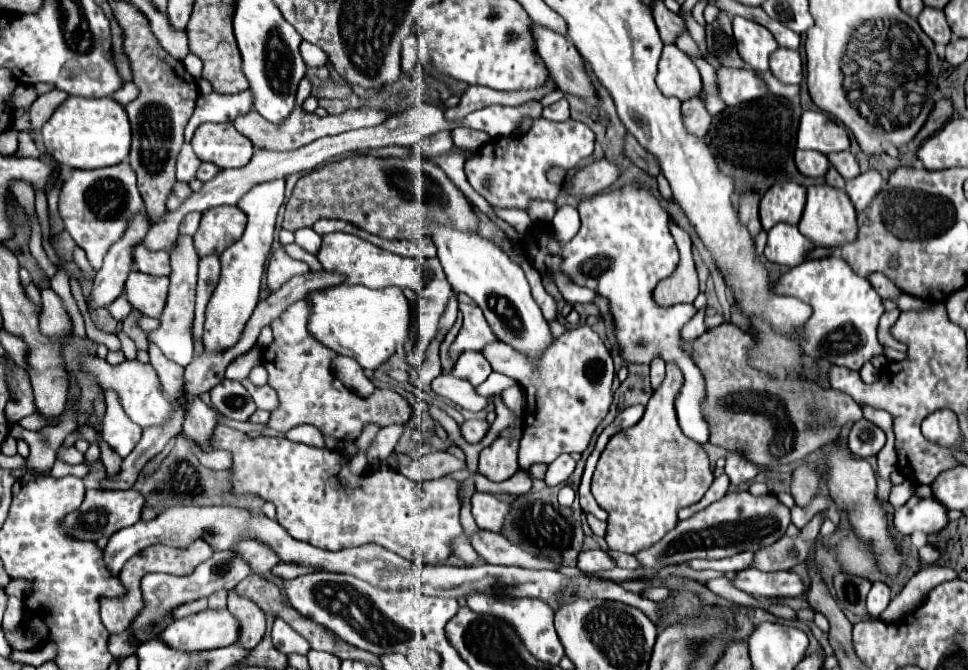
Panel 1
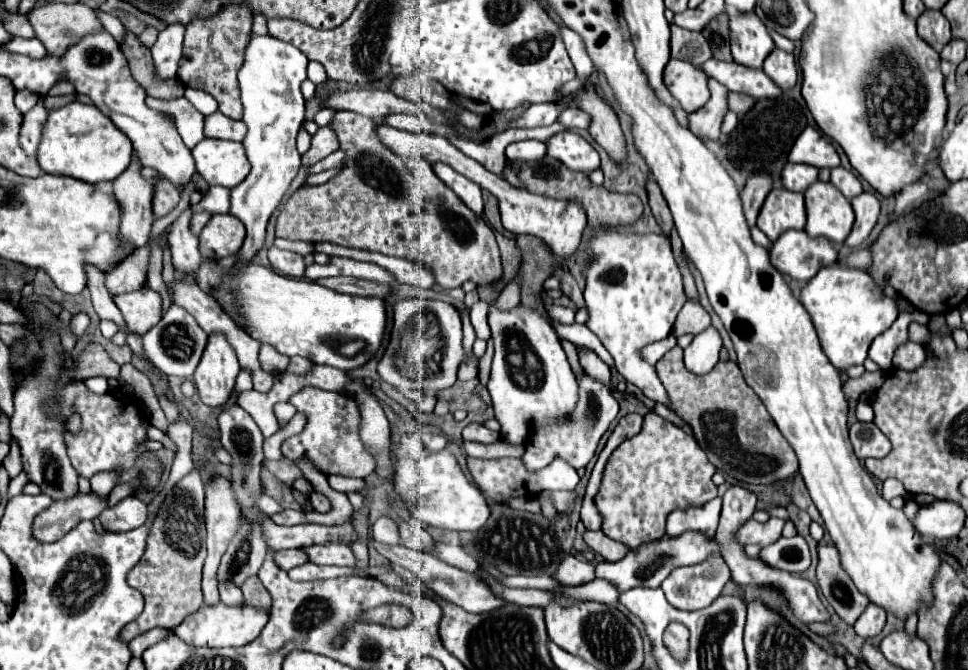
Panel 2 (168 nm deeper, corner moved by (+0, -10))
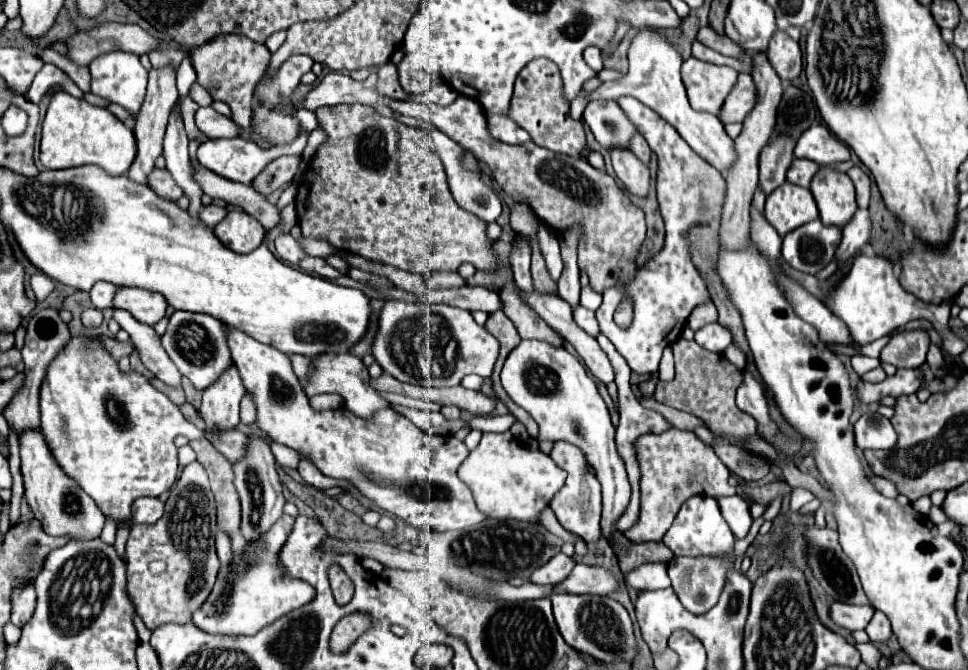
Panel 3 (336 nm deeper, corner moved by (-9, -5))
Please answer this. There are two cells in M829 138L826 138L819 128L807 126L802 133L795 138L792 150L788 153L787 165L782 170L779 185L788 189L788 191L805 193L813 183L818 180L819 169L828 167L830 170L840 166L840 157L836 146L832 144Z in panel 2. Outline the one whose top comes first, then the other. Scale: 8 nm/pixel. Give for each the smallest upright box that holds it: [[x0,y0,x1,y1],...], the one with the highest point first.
[[788,126,840,170],[779,162,819,193]]

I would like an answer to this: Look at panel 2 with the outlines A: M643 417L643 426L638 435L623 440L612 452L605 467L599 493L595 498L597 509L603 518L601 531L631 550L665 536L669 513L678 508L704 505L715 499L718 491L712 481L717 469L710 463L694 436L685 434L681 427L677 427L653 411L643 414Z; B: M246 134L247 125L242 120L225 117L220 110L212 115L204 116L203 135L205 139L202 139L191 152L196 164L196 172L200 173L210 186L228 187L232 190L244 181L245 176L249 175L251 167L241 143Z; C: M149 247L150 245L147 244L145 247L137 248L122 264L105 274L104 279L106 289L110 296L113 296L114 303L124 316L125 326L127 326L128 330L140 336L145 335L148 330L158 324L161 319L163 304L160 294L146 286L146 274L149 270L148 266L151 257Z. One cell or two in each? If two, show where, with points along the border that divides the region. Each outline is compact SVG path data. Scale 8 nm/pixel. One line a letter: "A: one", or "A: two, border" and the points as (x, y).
A: one
B: two, border (205, 138), (220, 138), (240, 142)
C: two, border (145, 286), (129, 292), (113, 296)

